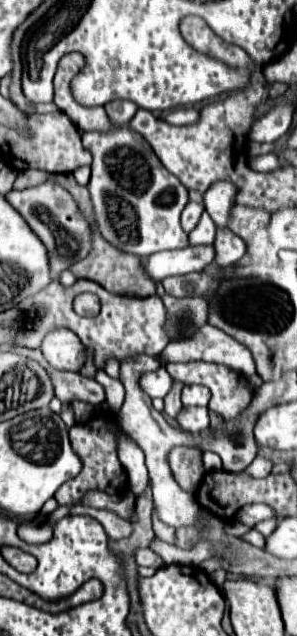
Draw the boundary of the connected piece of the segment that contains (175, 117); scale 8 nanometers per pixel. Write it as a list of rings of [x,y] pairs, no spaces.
[[[176,108],[176,110],[170,110],[164,120],[168,124],[174,124],[174,126],[184,126],[184,124],[196,122],[198,120],[198,112],[194,108]]]

